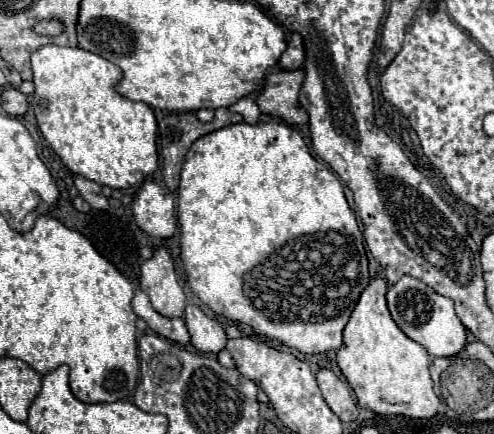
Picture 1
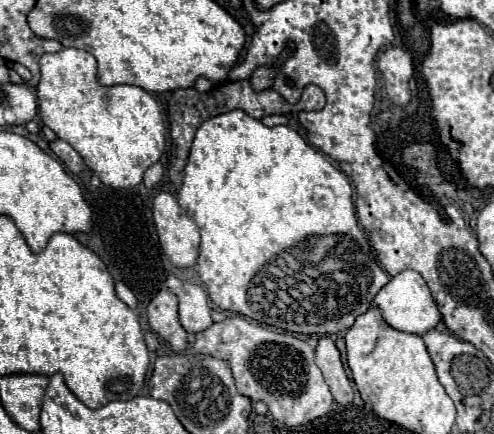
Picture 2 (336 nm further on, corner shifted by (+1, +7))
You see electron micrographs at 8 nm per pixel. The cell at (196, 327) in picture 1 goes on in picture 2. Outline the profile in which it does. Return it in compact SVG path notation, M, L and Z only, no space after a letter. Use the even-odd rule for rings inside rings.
M174 275L168 277L166 285L178 297L180 323L188 333L198 333L198 331L204 331L212 325L208 295L200 285L180 281Z

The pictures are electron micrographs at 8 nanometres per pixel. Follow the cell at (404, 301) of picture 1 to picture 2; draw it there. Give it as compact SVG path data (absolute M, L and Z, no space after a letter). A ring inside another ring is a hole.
M402 271L396 277L392 277L384 285L384 289L380 289L380 293L374 297L374 305L380 309L384 321L390 327L394 327L398 331L404 331L404 333L424 335L428 329L434 329L442 321L442 315L438 311L436 301L430 295L430 289L428 289L426 281L416 271Z

